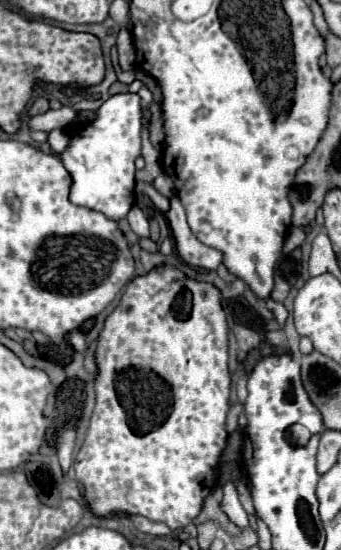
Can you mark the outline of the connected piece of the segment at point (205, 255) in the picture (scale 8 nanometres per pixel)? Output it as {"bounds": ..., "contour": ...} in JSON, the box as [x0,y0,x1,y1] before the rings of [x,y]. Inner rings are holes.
{"bounds":[165,196,223,270],"contour":[[[177,196],[169,198],[169,210],[165,212],[169,226],[173,230],[175,236],[175,244],[177,244],[177,252],[179,256],[195,266],[195,268],[207,268],[207,270],[217,270],[217,266],[223,260],[223,254],[211,246],[205,246],[203,242],[199,242],[195,238],[195,234],[191,232],[187,220],[185,220],[185,210],[179,202]]]}

